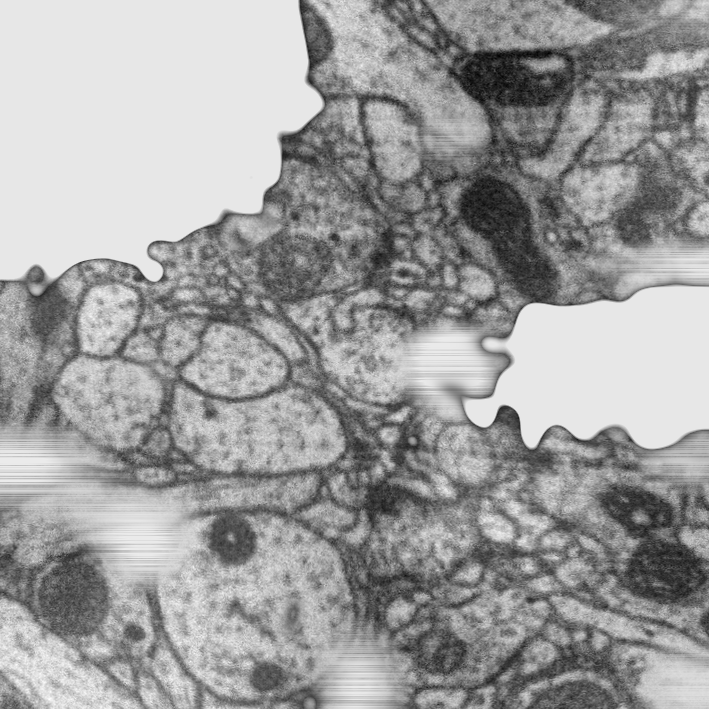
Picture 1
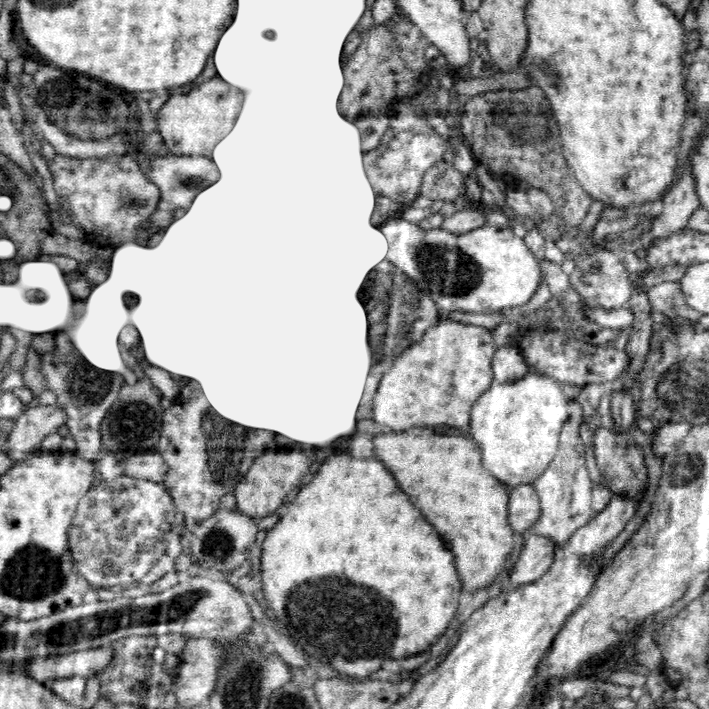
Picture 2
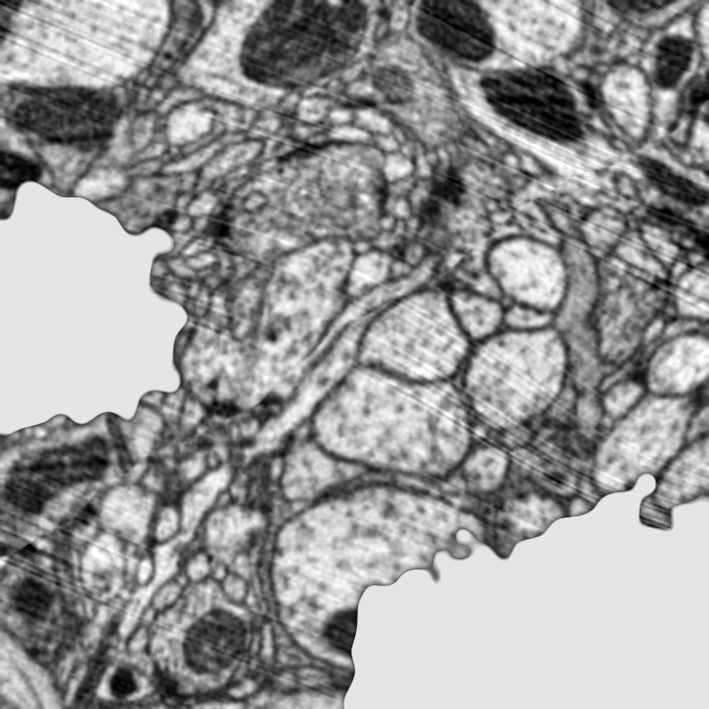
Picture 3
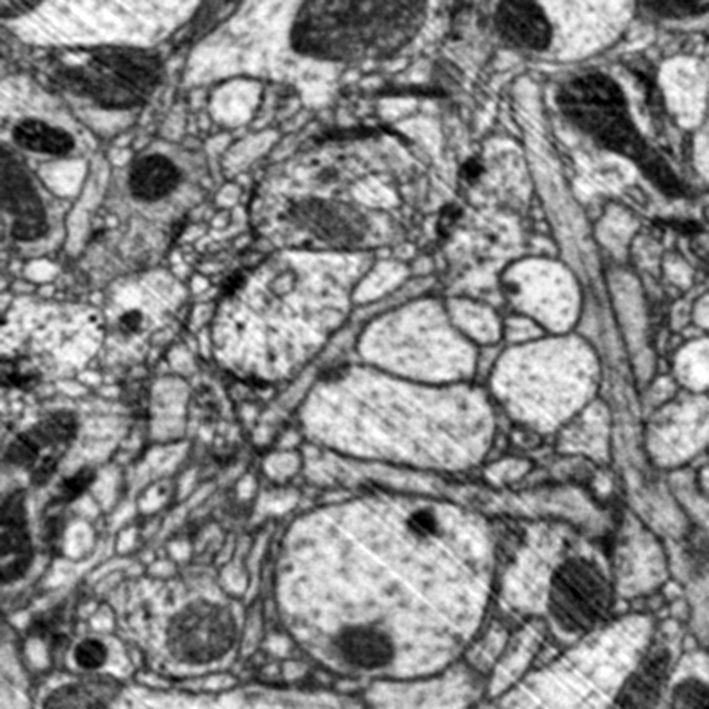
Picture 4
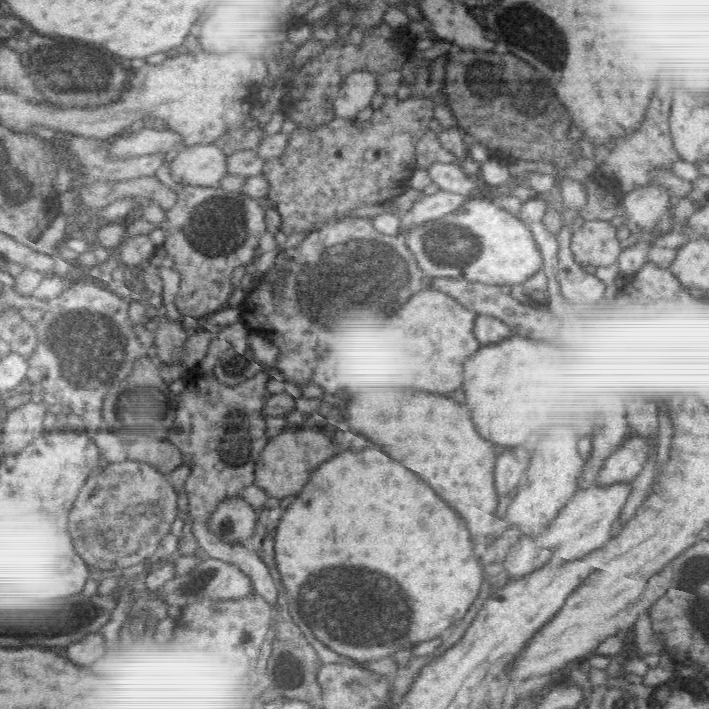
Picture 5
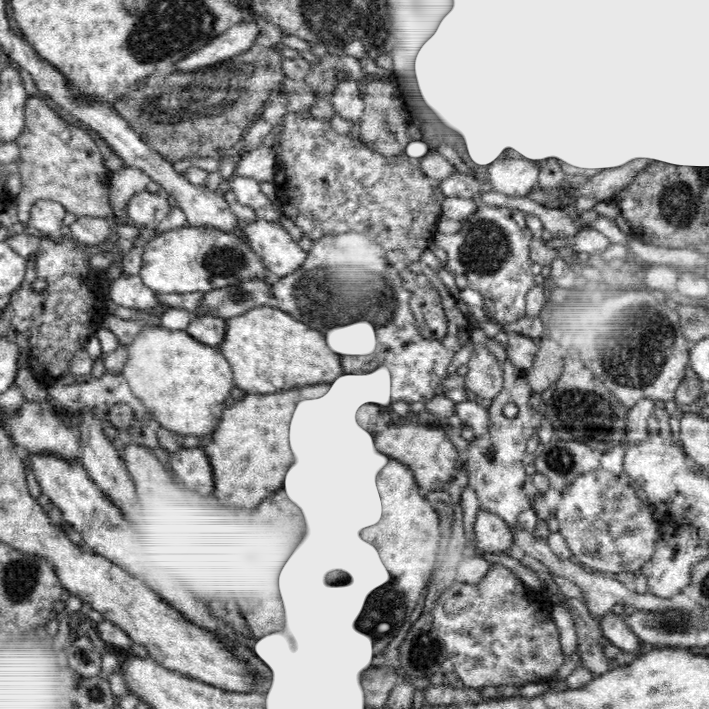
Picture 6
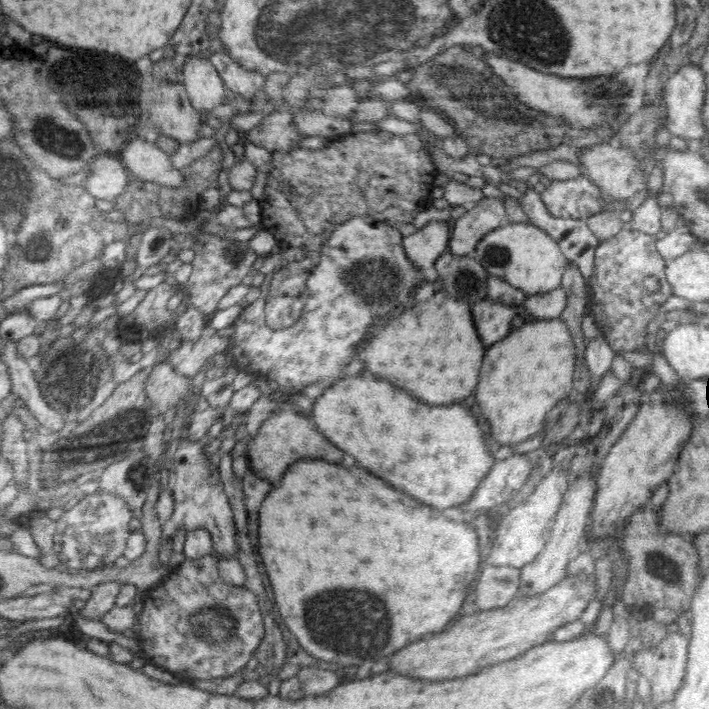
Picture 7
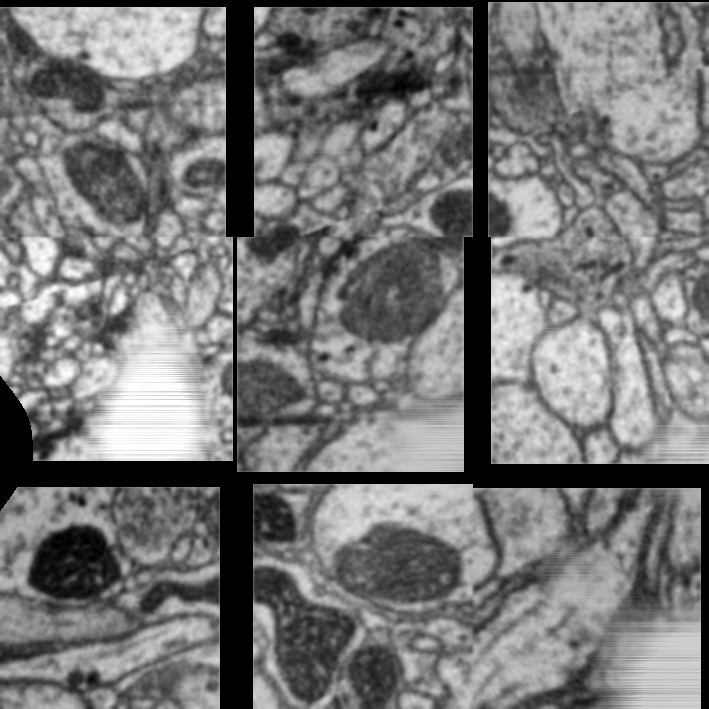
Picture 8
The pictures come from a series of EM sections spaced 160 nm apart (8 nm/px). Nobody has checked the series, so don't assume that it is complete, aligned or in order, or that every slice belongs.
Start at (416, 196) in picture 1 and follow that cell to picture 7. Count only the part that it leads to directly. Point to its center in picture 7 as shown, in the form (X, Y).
(278, 134)

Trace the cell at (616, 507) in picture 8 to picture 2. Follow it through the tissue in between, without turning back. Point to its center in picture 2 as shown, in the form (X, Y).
(535, 560)

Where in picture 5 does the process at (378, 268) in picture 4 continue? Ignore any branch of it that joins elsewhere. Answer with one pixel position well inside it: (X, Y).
(427, 209)

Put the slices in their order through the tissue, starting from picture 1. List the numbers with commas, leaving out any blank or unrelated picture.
1, 4, 3, 7, 6, 5, 2, 8

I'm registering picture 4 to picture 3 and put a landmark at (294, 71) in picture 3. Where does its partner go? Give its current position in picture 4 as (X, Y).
(350, 46)

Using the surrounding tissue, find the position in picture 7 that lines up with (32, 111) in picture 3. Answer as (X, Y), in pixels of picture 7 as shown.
(75, 69)

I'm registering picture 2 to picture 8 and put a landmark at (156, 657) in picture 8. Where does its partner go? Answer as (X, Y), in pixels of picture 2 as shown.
(117, 667)

